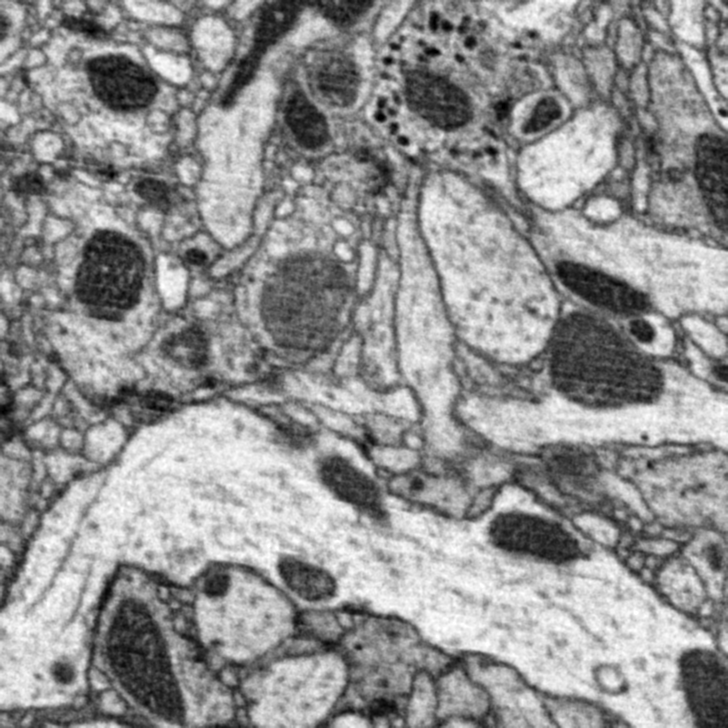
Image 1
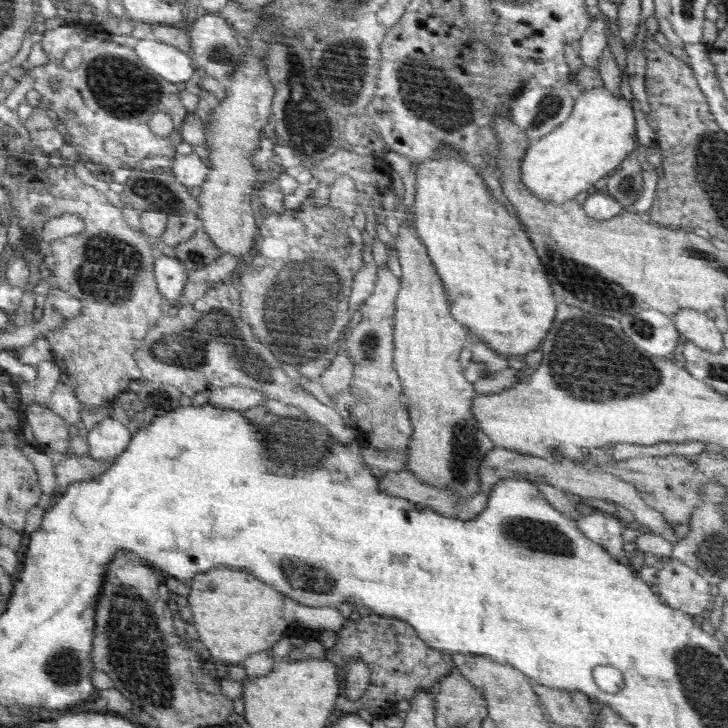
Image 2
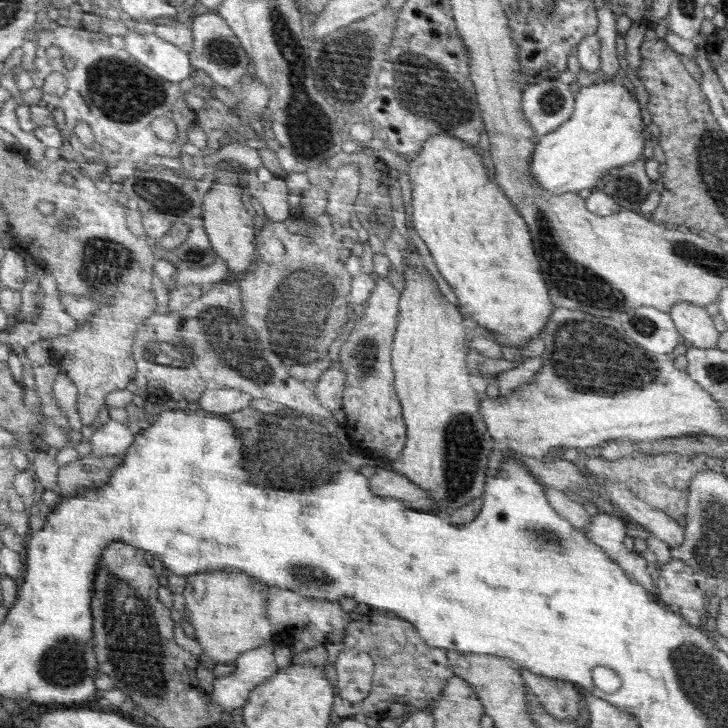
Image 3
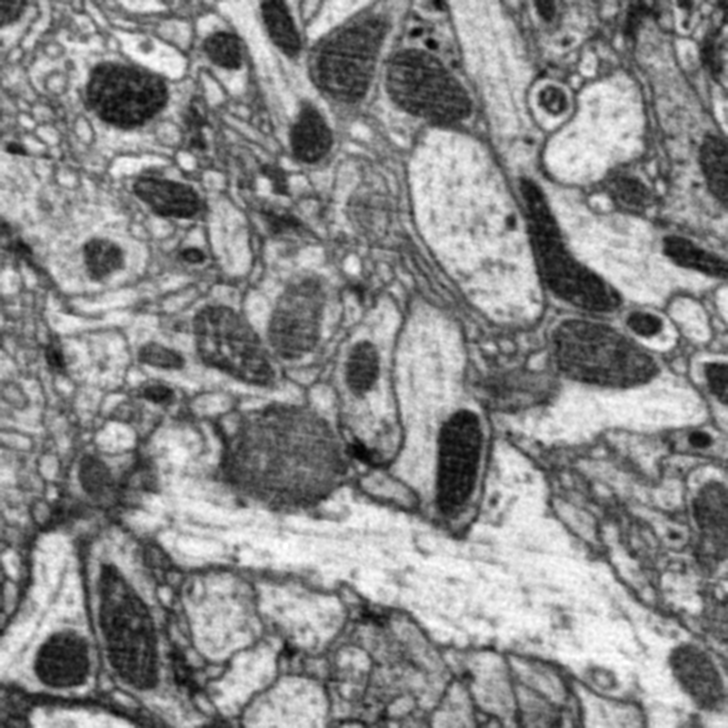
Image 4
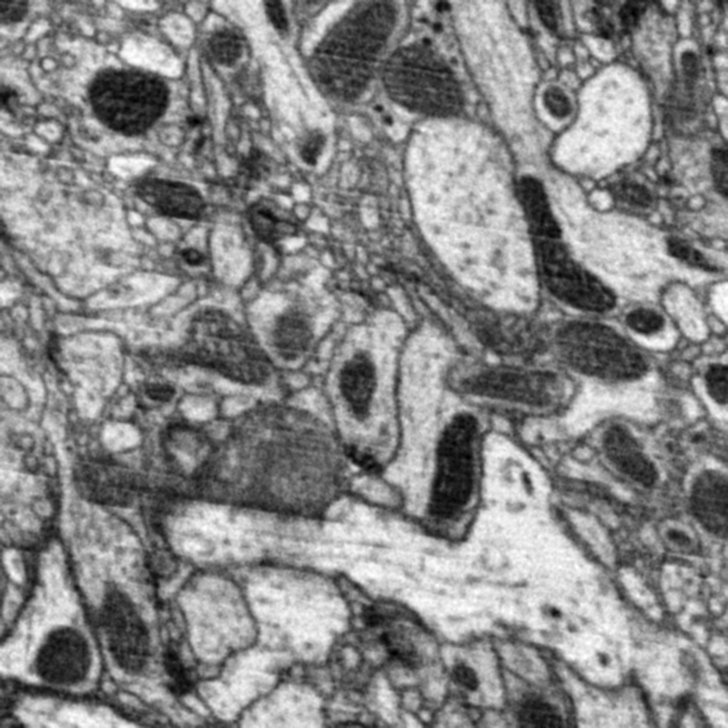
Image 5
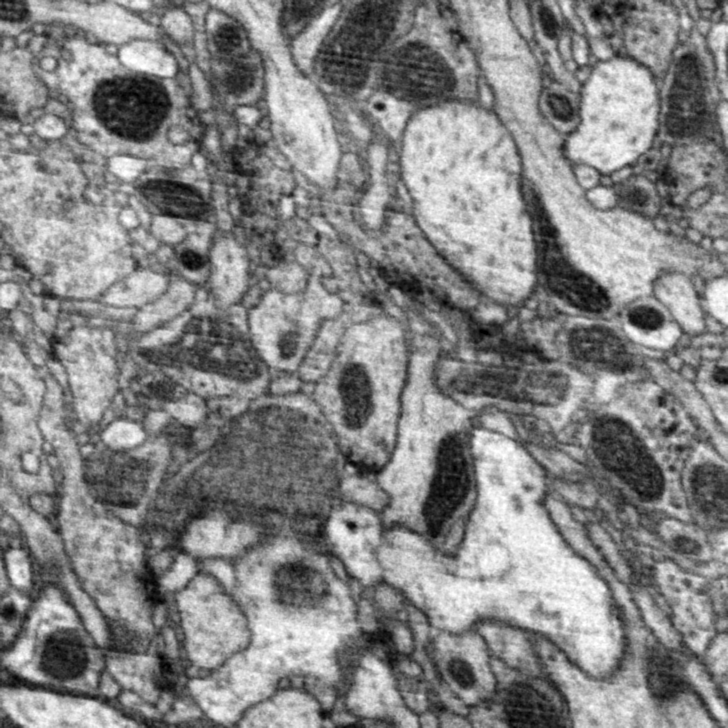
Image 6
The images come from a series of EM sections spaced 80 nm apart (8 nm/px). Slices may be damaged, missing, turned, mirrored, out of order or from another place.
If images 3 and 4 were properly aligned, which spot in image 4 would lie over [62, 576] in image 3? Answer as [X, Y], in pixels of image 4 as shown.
[62, 576]

